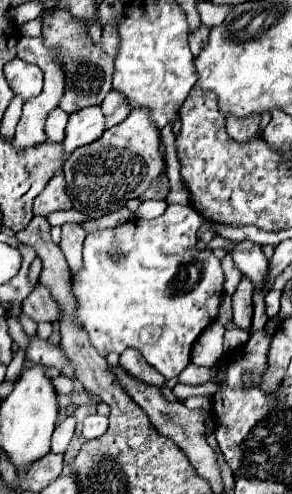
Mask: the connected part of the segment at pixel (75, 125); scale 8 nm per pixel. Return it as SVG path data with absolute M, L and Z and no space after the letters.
M98 105L72 113L68 119L68 125L66 125L64 157L68 157L74 149L96 141L104 131L106 131L104 113Z

